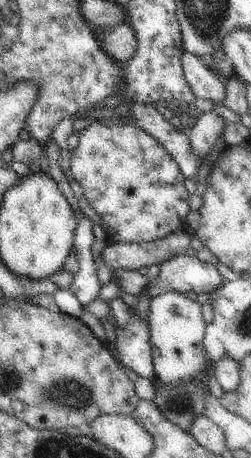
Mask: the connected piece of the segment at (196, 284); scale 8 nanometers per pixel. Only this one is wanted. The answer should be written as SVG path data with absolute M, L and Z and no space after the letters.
M178 255L166 260L159 274L149 277L144 286L151 301L166 292L180 292L187 295L211 295L226 279L214 264L200 261L197 256Z

